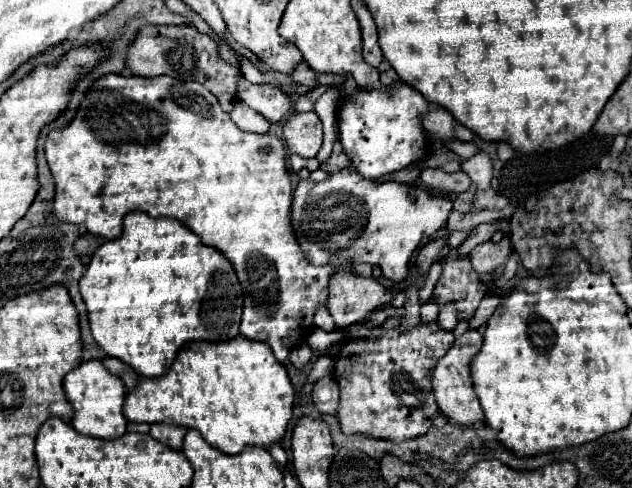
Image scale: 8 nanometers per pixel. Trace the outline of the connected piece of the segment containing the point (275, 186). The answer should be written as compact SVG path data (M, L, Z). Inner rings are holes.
M111 73L95 79L69 125L47 135L45 159L55 179L53 215L59 221L83 225L93 235L115 239L121 233L123 215L129 211L175 217L203 237L203 243L219 247L235 263L245 291L243 337L267 343L279 363L289 359L293 347L305 343L313 327L313 311L327 301L327 285L335 269L309 265L295 243L289 223L293 193L281 139L241 131L201 83L179 81L169 75L127 77Z

